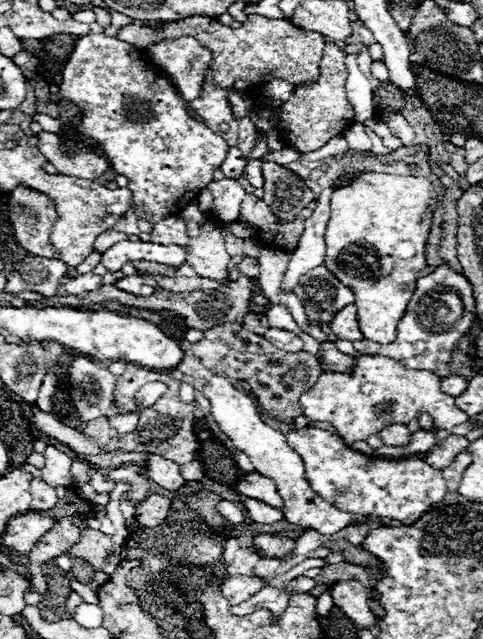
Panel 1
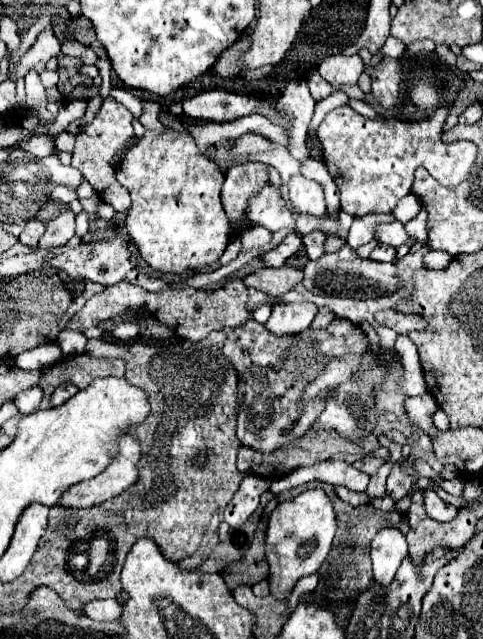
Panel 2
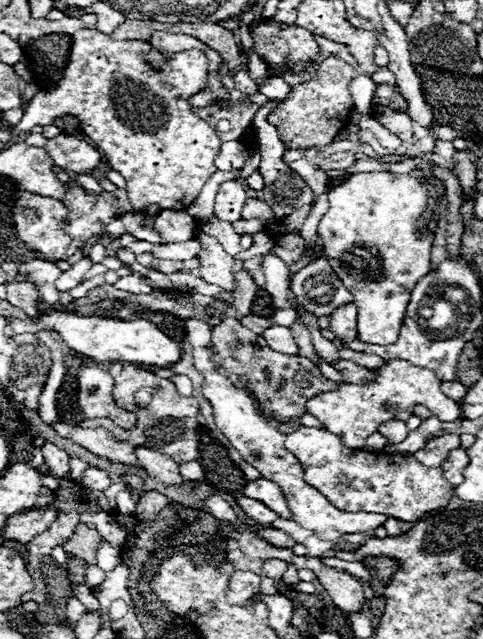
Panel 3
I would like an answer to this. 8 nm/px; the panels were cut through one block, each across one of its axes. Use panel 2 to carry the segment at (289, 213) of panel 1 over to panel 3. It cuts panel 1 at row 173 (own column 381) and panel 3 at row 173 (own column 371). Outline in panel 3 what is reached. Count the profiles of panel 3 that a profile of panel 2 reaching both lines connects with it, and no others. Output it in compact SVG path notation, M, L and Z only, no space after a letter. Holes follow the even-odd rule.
M268 102L264 104L256 116L254 116L254 128L256 128L256 148L258 148L258 154L260 154L260 174L264 178L264 202L274 210L274 214L278 218L284 218L284 216L290 216L294 210L306 206L306 204L312 204L314 202L314 194L312 190L308 188L308 184L282 160L282 154L284 154L284 148L278 140L278 134L276 128L266 120L266 116L270 114L272 106L276 106L274 102Z

